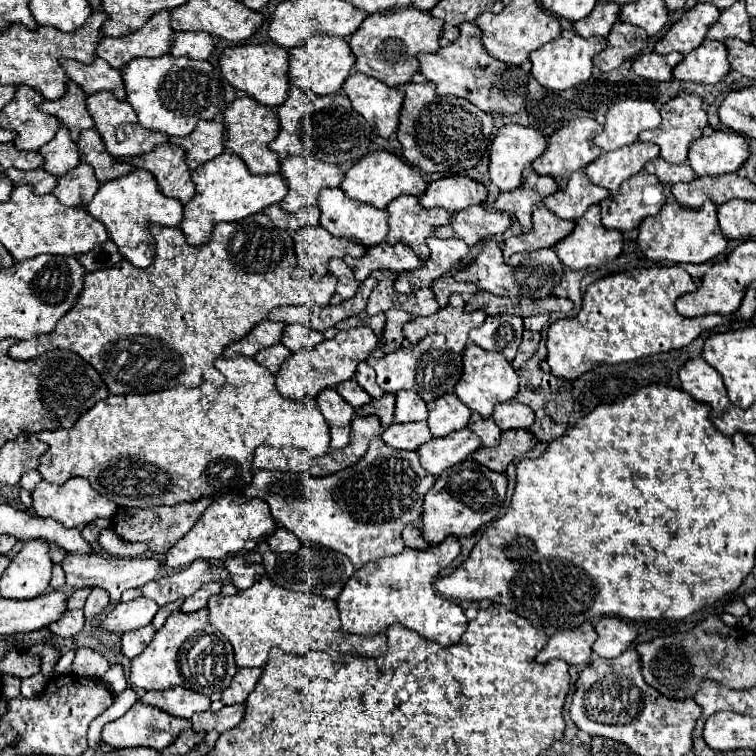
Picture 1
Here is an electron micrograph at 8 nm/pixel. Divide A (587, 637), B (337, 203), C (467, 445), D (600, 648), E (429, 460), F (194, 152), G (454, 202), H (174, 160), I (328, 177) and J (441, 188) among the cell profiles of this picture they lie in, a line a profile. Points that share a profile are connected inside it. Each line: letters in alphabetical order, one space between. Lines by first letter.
A
B
C E
D
F
G J
H
I

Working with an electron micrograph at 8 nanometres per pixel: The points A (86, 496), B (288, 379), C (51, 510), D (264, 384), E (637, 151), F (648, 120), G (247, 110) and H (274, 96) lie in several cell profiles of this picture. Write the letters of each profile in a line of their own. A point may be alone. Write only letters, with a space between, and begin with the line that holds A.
A C
B
D
E
F
G
H

